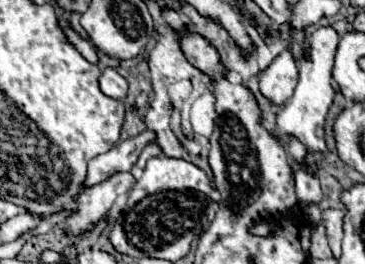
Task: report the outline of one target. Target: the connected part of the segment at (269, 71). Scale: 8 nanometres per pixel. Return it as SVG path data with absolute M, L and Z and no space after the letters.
M285 49L271 61L271 65L265 71L259 73L261 93L269 101L283 105L293 95L293 89L297 85L297 75L299 75L299 71L297 71L293 53L289 49Z

